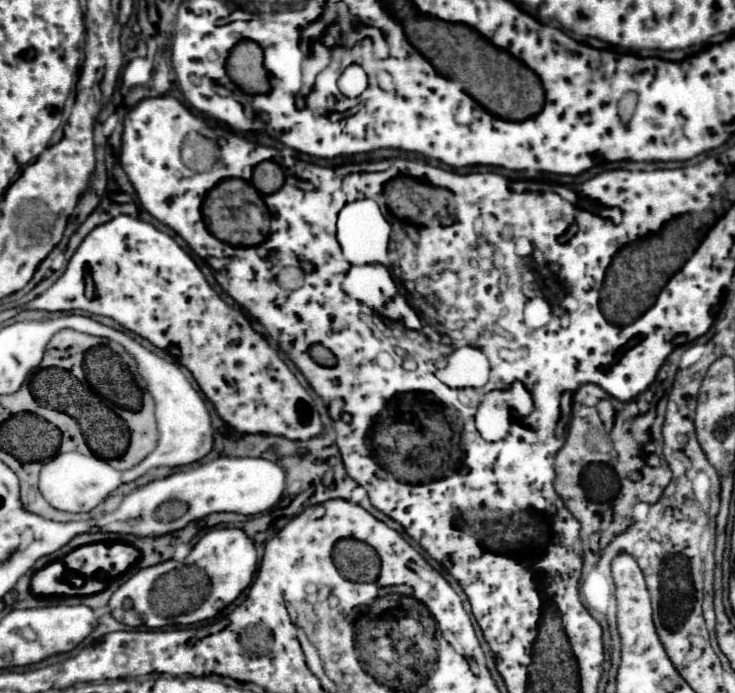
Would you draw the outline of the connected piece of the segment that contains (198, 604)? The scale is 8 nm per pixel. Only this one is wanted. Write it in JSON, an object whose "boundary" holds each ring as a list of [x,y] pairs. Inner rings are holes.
{"boundary":[[[242,529],[214,531],[212,539],[202,539],[206,545],[196,545],[182,563],[160,563],[140,569],[124,585],[116,589],[108,607],[116,621],[128,627],[168,627],[194,625],[212,619],[218,611],[228,607],[250,583],[256,571],[256,549]],[[124,599],[134,603],[132,609],[122,609]]]}

